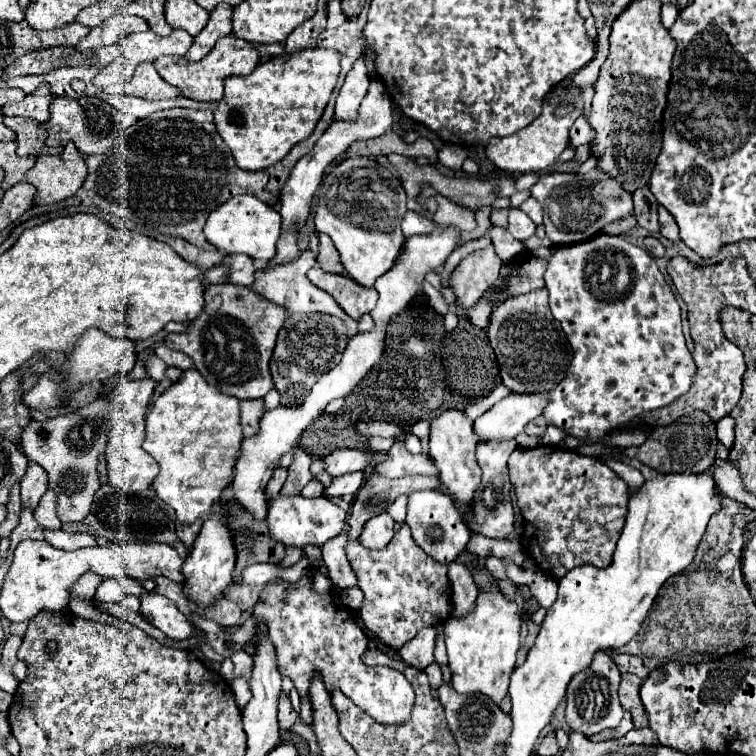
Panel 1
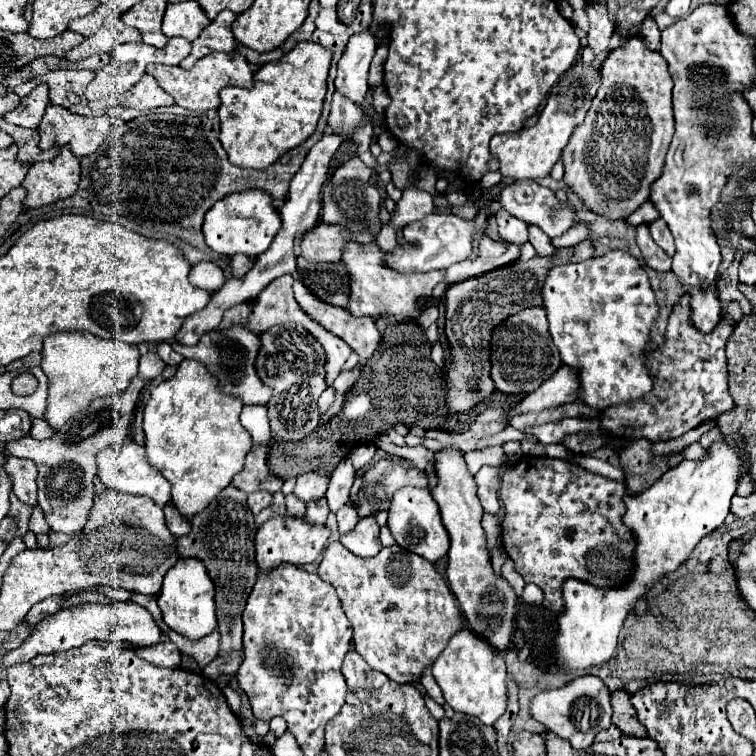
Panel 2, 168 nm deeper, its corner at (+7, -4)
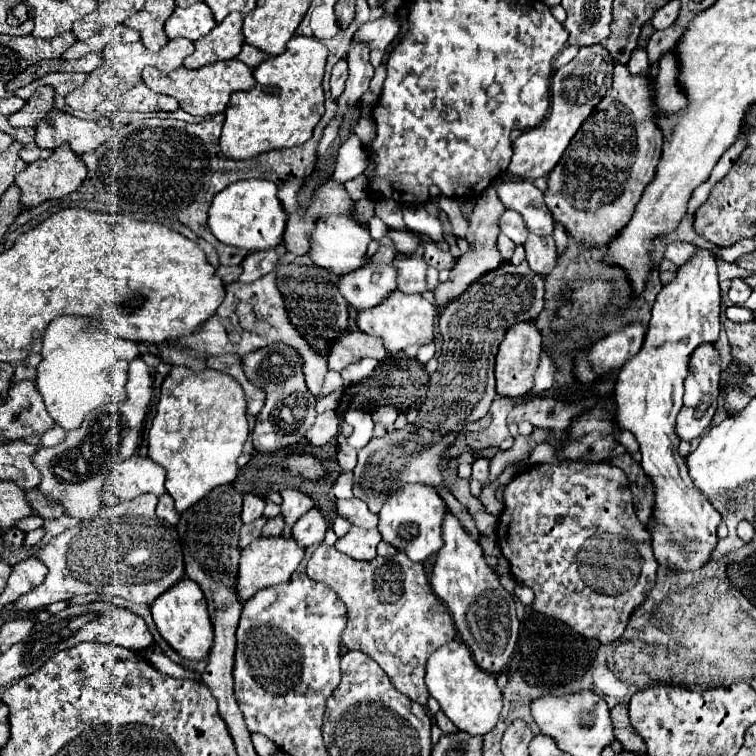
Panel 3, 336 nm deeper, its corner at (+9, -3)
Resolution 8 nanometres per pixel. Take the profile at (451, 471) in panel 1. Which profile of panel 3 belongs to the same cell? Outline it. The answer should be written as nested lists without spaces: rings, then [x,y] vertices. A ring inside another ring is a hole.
[[[451,511],[443,515],[443,549],[437,553],[437,561],[431,573],[431,587],[435,595],[447,605],[457,633],[473,653],[475,663],[491,673],[501,673],[509,663],[509,657],[517,643],[519,619],[515,601],[509,591],[501,585],[499,575],[489,569],[483,557],[479,539],[475,539]]]

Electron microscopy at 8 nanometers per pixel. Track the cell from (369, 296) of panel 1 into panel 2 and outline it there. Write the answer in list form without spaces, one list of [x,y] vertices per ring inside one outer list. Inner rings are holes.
[[[295,280],[295,298],[301,310],[321,324],[327,332],[335,334],[337,338],[345,340],[353,352],[359,354],[361,360],[369,360],[381,342],[381,334],[373,320],[369,318],[353,318],[345,308],[333,308],[331,304],[321,304],[321,300],[313,300],[301,280]]]

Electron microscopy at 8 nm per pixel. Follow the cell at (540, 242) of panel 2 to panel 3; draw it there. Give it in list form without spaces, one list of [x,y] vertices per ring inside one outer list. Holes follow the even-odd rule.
[[[529,235],[527,243],[523,247],[527,251],[527,263],[529,263],[531,271],[549,275],[551,269],[555,267],[555,259],[557,259],[557,247],[555,247],[553,237]]]

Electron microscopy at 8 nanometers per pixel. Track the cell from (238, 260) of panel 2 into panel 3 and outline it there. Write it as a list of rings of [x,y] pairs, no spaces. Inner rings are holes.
[[[275,249],[269,251],[257,251],[257,253],[247,253],[247,257],[243,259],[243,273],[239,277],[239,281],[243,283],[251,283],[271,271],[275,271],[279,263],[279,253]]]

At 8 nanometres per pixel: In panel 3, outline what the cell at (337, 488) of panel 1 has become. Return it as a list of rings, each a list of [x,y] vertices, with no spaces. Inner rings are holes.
[[[313,507],[311,511],[307,511],[307,515],[301,515],[295,523],[295,527],[291,529],[295,541],[301,547],[311,547],[315,543],[321,543],[327,531],[327,519],[323,517],[323,513]]]

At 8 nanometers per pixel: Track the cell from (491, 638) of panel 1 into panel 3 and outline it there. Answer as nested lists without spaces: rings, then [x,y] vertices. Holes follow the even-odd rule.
[[[459,639],[439,647],[427,661],[425,681],[429,695],[435,697],[443,709],[443,713],[455,723],[457,729],[463,729],[471,735],[489,733],[499,721],[499,713],[503,707],[503,693],[497,685],[497,675],[487,673],[477,667],[471,659],[471,651]]]

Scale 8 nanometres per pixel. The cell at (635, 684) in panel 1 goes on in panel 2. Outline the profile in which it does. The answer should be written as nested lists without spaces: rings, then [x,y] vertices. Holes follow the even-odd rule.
[[[625,690],[613,692],[611,706],[613,706],[613,724],[621,730],[623,736],[635,736],[635,738],[647,736],[647,730],[639,724],[637,712],[629,702],[629,694]]]

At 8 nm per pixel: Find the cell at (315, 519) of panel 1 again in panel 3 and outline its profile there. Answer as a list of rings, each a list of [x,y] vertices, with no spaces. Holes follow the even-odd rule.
[[[281,535],[279,537],[257,537],[241,553],[239,579],[237,579],[239,599],[247,601],[251,595],[255,595],[263,587],[285,583],[291,577],[291,573],[299,567],[303,557],[305,557],[305,549],[299,549],[299,543],[295,543],[293,537],[287,537],[287,539],[283,539]]]

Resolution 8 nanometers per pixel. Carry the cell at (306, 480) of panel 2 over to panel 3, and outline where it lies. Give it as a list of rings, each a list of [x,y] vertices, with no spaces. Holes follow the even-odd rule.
[[[283,489],[281,491],[281,497],[283,497],[283,503],[281,503],[281,515],[285,517],[285,531],[283,531],[283,537],[289,537],[291,535],[291,527],[293,523],[303,515],[307,513],[311,507],[315,507],[313,499],[305,493],[301,493],[299,489]]]

